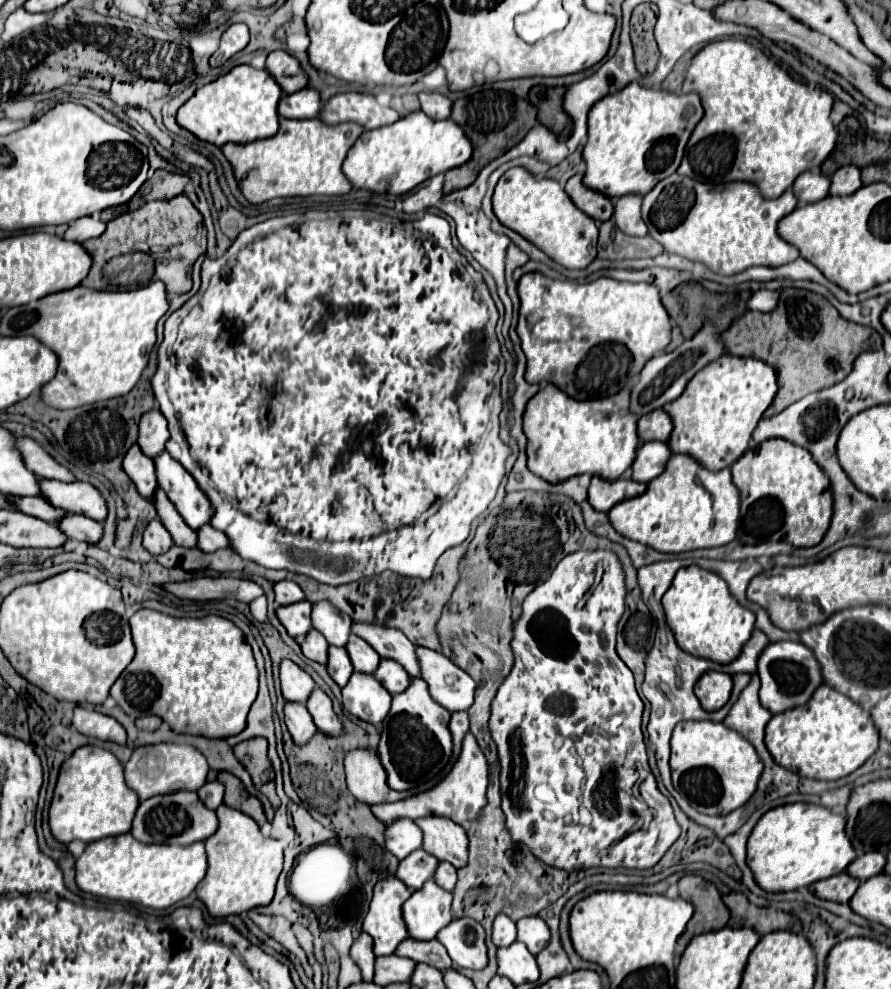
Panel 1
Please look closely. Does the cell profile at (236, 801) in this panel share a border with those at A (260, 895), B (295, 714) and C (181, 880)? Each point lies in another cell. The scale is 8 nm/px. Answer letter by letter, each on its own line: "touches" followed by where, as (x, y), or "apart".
A: touches (245, 814)
B: apart
C: apart

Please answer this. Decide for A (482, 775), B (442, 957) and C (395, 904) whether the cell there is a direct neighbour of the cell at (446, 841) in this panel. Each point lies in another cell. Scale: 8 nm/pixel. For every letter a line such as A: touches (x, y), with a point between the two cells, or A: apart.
A: touches (441, 818)
B: apart
C: apart

